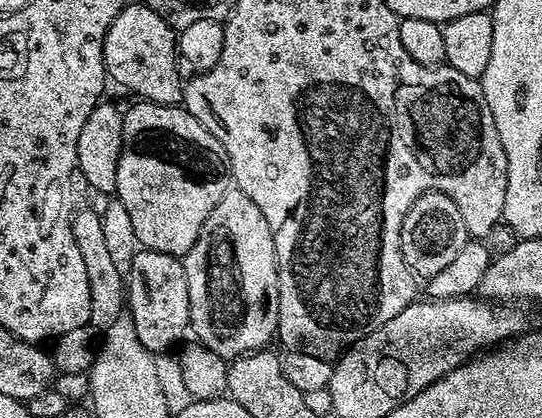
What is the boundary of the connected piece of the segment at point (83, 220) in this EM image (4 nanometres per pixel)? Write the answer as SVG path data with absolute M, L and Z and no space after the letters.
M77 209L71 219L73 235L76 239L80 256L84 259L84 268L88 275L90 303L93 305L90 318L80 329L73 329L60 339L55 341L52 357L55 369L64 374L87 373L97 354L97 348L105 334L124 313L126 306L126 280L117 271L102 229L101 213L99 211Z

